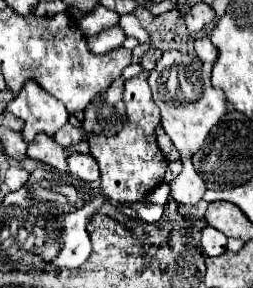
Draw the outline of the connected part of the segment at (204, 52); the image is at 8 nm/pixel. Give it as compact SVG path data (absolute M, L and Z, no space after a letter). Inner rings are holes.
M208 37L194 41L194 51L202 63L214 63L216 61L216 47Z

